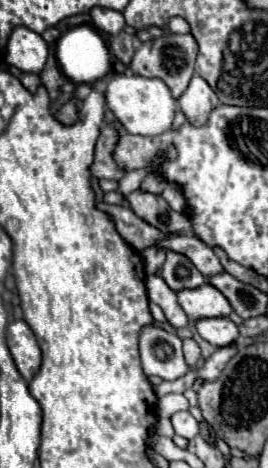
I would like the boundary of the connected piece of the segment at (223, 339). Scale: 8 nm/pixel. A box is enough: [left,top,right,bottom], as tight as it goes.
[197,318,239,348]

